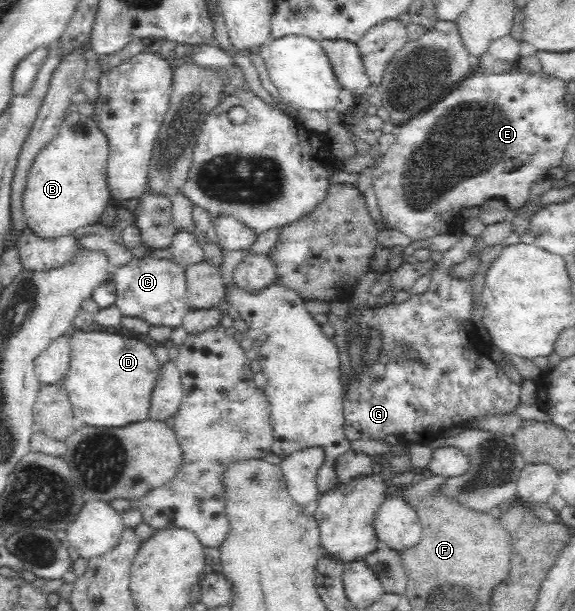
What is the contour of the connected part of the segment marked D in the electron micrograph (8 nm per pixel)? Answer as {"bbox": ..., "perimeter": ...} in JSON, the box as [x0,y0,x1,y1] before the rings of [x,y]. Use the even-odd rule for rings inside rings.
{"bbox":[59,329,161,428],"perimeter":[[[80,329],[69,333],[69,341],[71,361],[59,384],[70,399],[76,422],[100,428],[122,428],[149,418],[151,394],[161,367],[153,347],[119,333]]]}

